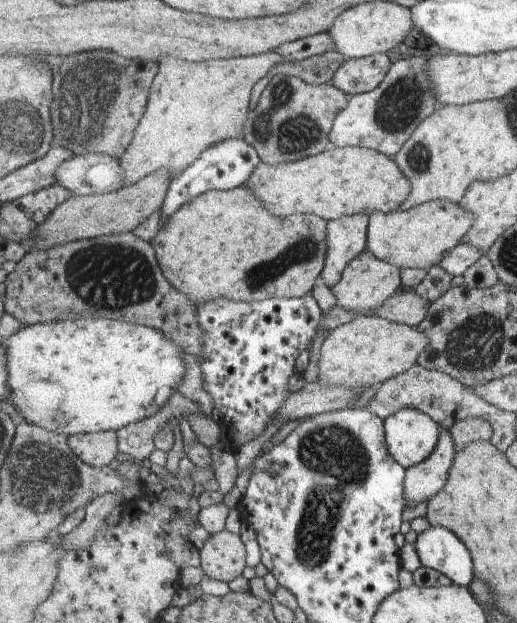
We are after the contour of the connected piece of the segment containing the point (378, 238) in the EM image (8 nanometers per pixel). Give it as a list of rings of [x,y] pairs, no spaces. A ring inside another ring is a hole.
[[[446,199],[426,202],[424,206],[416,205],[416,208],[408,210],[375,212],[369,216],[367,248],[380,260],[401,269],[410,267],[429,271],[434,265],[440,265],[463,241],[474,223],[472,211]]]

